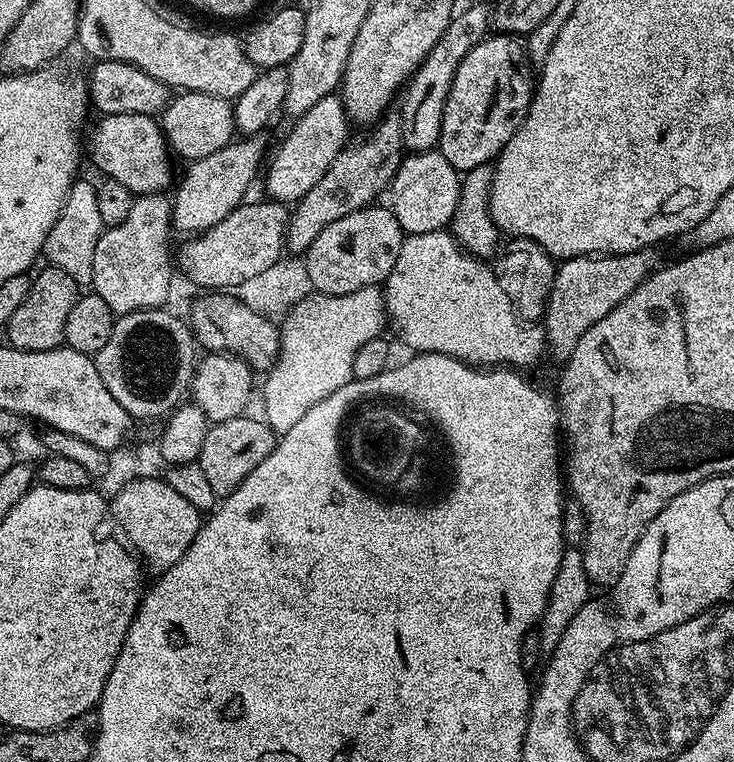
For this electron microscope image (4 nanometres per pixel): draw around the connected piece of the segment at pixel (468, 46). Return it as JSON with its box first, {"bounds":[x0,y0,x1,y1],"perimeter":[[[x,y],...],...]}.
{"bounds":[398,4,492,153],"perimeter":[[[472,4],[469,8],[462,8],[453,15],[450,26],[442,30],[442,38],[434,42],[434,50],[430,50],[418,65],[403,93],[404,105],[399,105],[398,111],[402,122],[402,142],[409,153],[430,152],[439,145],[442,114],[446,110],[446,98],[450,94],[454,74],[458,66],[462,66],[462,58],[466,58],[478,42],[485,40],[492,28],[492,8],[489,5]]]}

